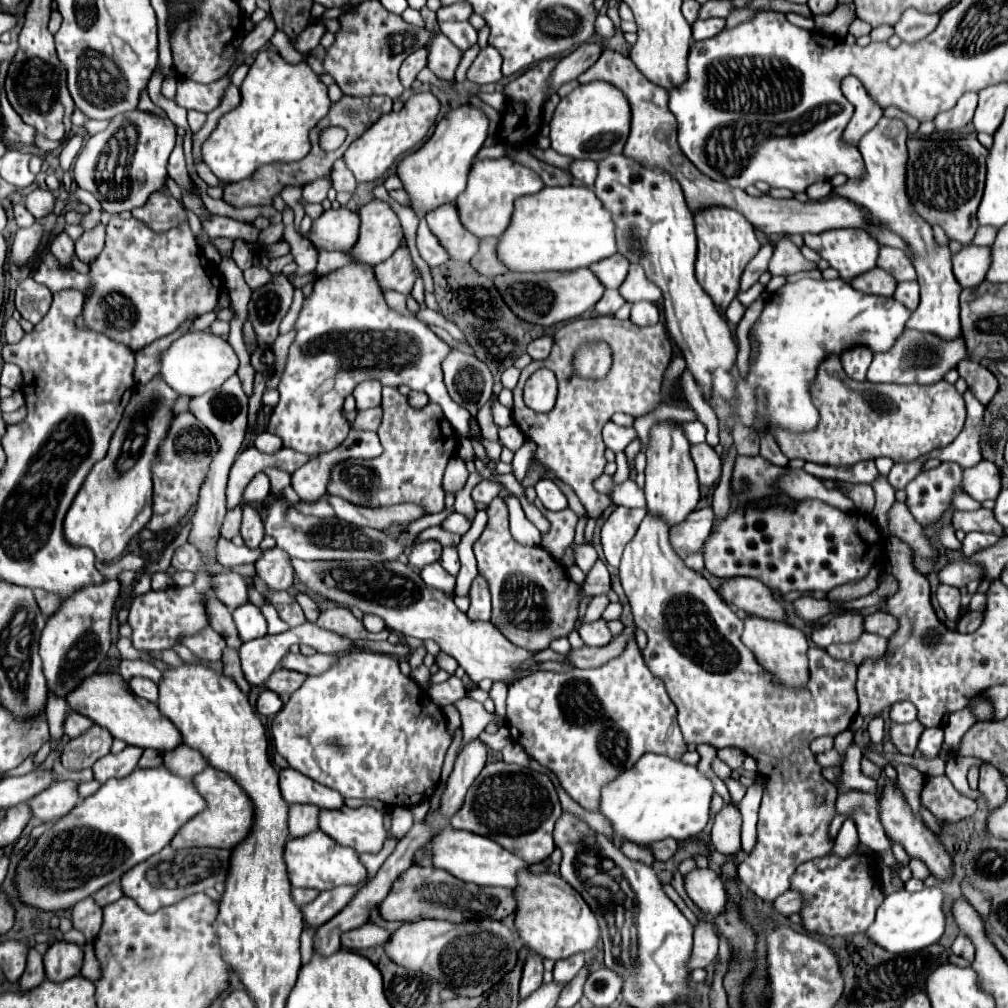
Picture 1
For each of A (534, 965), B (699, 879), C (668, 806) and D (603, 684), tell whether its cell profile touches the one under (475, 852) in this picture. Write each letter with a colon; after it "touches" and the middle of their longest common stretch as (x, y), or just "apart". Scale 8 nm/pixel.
A: apart
B: apart
C: apart
D: apart

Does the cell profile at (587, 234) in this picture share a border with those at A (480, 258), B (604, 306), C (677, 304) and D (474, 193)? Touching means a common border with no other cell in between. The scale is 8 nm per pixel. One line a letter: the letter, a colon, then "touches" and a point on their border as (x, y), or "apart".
A: touches (498, 257)
B: apart
C: touches (611, 217)
D: touches (513, 206)

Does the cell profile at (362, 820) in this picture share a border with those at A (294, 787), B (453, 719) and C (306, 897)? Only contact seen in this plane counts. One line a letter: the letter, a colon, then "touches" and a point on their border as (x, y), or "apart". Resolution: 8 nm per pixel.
A: touches (331, 808)
B: apart
C: apart

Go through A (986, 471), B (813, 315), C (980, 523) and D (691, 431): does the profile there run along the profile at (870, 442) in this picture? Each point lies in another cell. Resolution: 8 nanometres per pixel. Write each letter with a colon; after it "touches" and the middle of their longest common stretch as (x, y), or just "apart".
A: apart
B: touches (811, 401)
C: apart
D: apart

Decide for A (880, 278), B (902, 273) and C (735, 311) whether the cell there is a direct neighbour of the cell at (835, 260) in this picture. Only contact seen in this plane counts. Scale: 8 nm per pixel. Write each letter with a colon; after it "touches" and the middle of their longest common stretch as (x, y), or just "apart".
A: touches (862, 273)
B: touches (877, 255)
C: apart

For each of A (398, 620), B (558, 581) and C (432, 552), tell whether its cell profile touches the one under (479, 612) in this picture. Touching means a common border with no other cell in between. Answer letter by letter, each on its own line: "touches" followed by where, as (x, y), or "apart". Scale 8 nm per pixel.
A: touches (477, 620)
B: touches (489, 593)
C: apart

